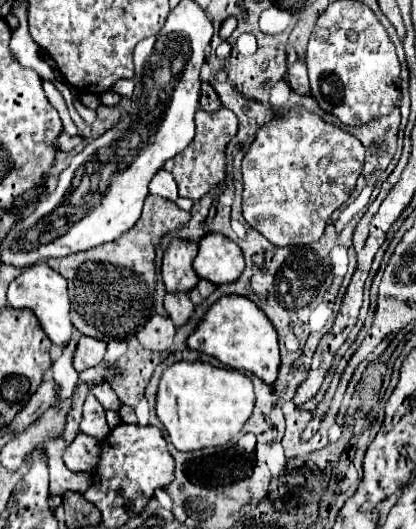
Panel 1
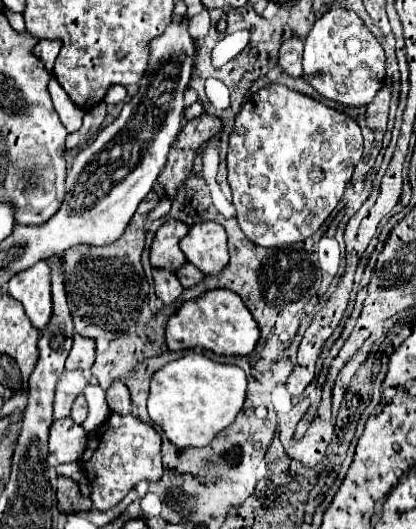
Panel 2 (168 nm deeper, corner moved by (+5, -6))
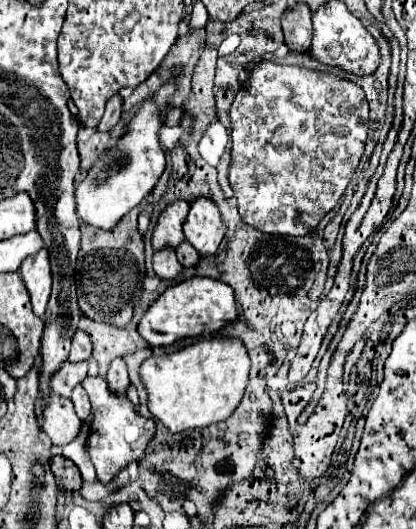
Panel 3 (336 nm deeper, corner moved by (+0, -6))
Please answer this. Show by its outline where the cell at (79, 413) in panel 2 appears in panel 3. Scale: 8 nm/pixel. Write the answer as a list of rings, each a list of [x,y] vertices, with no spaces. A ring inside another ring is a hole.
[[[77,386],[77,388],[73,390],[71,402],[73,402],[73,406],[75,406],[77,416],[79,416],[81,420],[87,420],[87,416],[91,414],[91,404],[89,404],[89,398],[87,398],[87,394],[85,394],[85,390],[83,390],[81,386]]]

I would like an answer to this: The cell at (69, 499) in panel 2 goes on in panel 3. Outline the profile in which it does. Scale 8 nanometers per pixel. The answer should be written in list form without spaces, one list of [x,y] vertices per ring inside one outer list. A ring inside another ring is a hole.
[[[53,456],[51,458],[51,470],[55,474],[55,480],[57,480],[57,488],[61,492],[77,492],[81,490],[83,482],[81,482],[81,474],[77,470],[77,466],[65,458],[59,458],[59,456]]]

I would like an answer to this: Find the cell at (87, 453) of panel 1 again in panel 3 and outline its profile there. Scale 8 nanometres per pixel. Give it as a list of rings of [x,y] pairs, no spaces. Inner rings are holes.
[[[51,394],[47,408],[43,410],[43,430],[51,438],[55,446],[71,444],[83,428],[83,422],[77,418],[73,410],[73,402],[69,398],[61,398]]]

